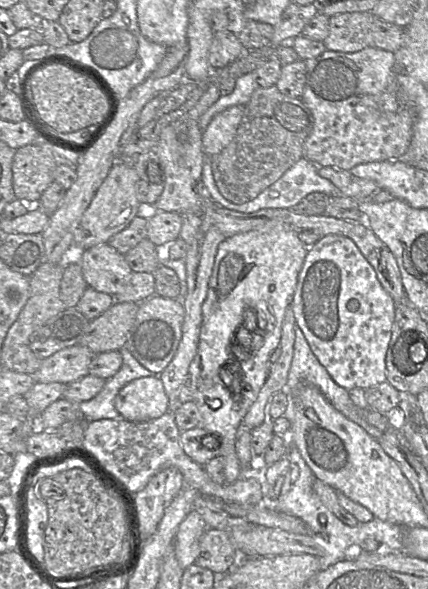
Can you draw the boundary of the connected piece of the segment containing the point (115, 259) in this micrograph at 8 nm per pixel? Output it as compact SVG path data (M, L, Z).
M107 243L85 249L80 266L88 287L110 296L124 288L133 272L124 255Z

